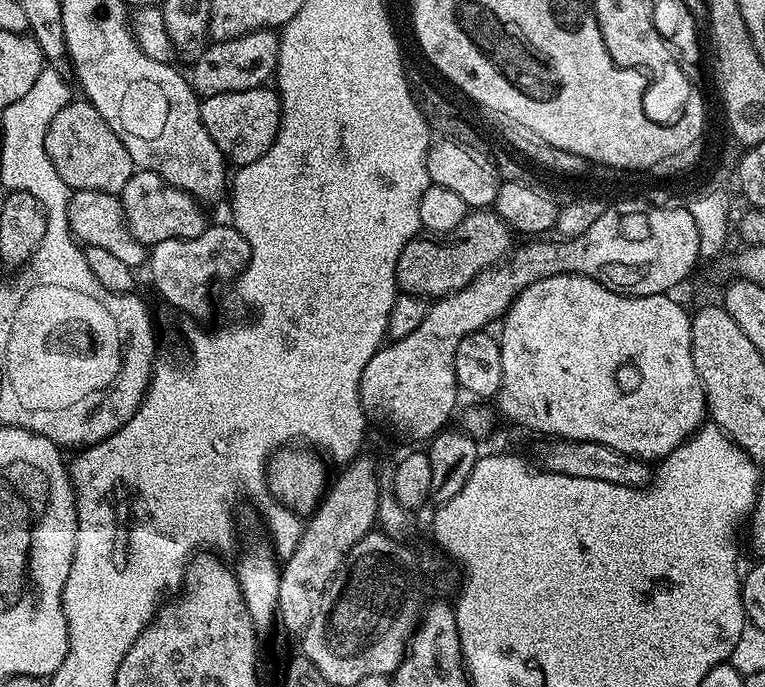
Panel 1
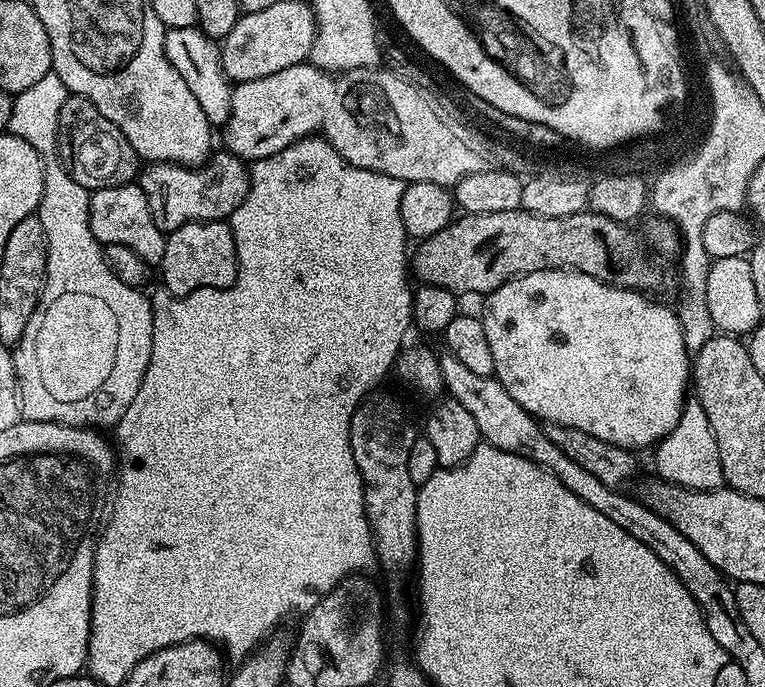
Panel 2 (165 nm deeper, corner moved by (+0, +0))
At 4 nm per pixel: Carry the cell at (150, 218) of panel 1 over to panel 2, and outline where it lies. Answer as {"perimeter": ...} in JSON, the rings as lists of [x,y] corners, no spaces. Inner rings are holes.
{"perimeter":[[[220,150],[199,166],[149,163],[139,173],[138,183],[142,194],[146,194],[154,226],[158,226],[167,234],[199,220],[227,221],[248,196],[249,171],[249,165],[239,156],[233,156],[227,150]]]}

